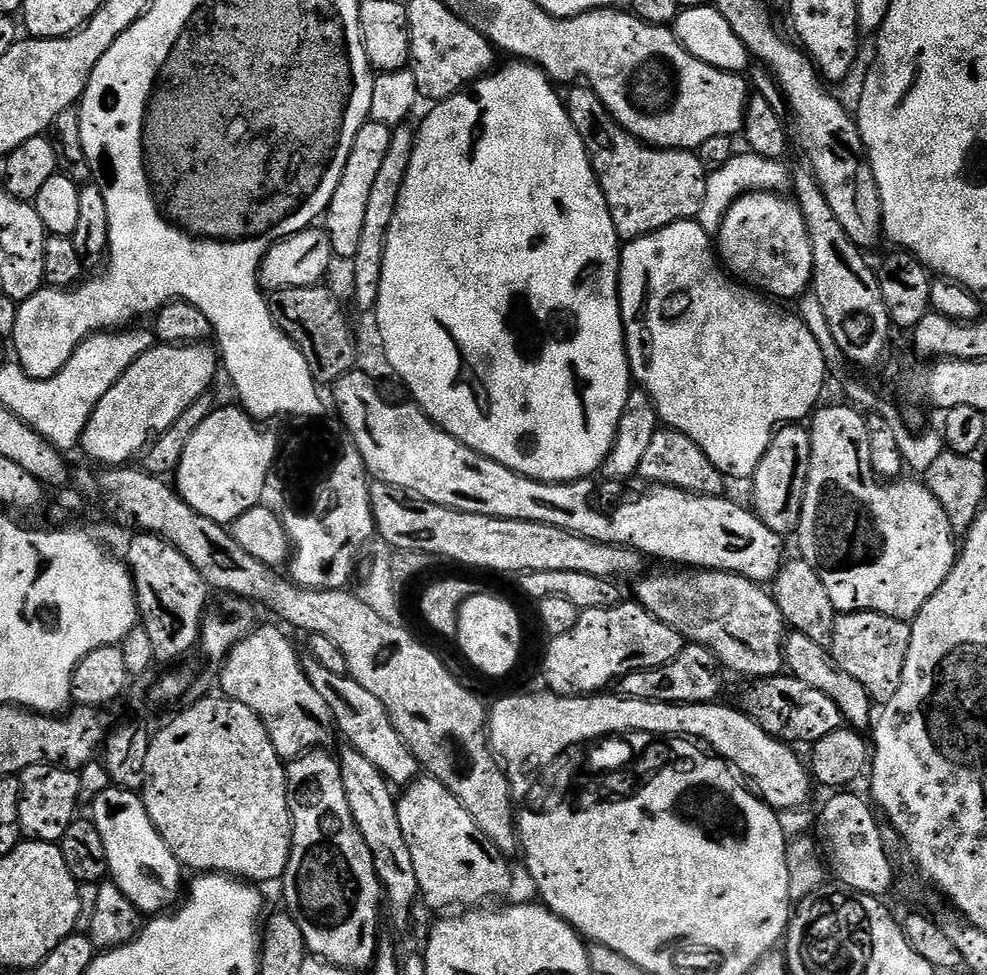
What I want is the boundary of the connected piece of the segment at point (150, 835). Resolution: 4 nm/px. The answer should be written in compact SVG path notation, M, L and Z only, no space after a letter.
M113 786L94 798L90 812L91 822L98 826L98 834L102 834L102 842L106 846L111 883L116 884L130 902L134 902L141 914L167 913L181 899L185 873L170 846L162 842L162 834L158 834L154 822L150 822L143 799L135 791Z

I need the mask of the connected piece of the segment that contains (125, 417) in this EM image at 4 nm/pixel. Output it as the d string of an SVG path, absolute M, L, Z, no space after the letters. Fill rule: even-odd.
M207 343L161 344L146 350L142 358L106 390L102 402L90 414L86 430L80 439L80 448L100 466L124 466L141 455L153 439L170 426L186 406L209 391L218 372L218 352Z

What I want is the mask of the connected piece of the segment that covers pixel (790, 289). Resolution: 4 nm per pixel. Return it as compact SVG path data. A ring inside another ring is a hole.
M779 191L748 192L734 201L718 233L718 256L723 267L739 283L753 290L759 290L777 301L785 302L784 300L792 299L795 301L811 289L814 270L812 239L806 230L800 205L795 199L788 197L787 200Z

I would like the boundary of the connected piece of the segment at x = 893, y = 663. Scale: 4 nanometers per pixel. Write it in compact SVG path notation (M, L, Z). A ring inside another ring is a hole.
M846 612L837 615L830 649L832 660L862 685L862 690L866 690L873 702L883 706L890 702L890 698L894 698L894 694L898 694L902 670L906 670L911 633L909 621L890 618L886 614Z

